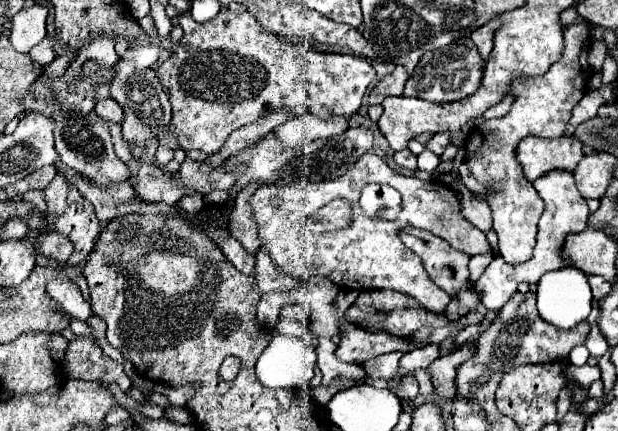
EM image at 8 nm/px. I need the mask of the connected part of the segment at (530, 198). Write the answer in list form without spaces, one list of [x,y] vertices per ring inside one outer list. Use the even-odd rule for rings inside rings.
[[[582,18],[576,24],[568,24],[564,26],[564,52],[560,62],[556,62],[546,74],[542,76],[520,76],[514,78],[514,84],[510,84],[510,96],[514,96],[514,104],[510,106],[510,112],[504,118],[496,118],[496,120],[486,120],[480,124],[482,130],[474,130],[468,140],[466,140],[466,164],[472,172],[472,176],[486,188],[486,202],[492,210],[492,218],[494,218],[494,230],[498,234],[498,250],[502,254],[502,258],[508,264],[520,264],[522,260],[528,260],[532,256],[534,244],[536,244],[536,232],[538,232],[538,220],[542,216],[542,198],[534,192],[532,182],[526,180],[526,174],[522,172],[522,166],[516,160],[516,148],[518,144],[526,138],[526,136],[538,136],[538,138],[560,138],[564,134],[564,128],[572,116],[572,110],[576,108],[576,104],[584,98],[586,94],[586,84],[592,76],[592,68],[586,60],[588,50],[592,46],[592,24]]]

